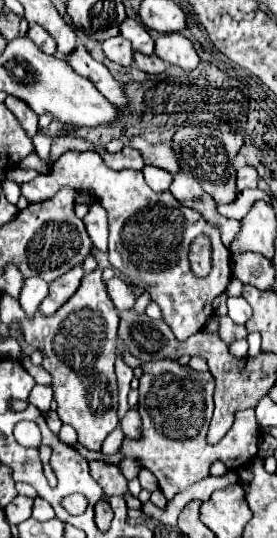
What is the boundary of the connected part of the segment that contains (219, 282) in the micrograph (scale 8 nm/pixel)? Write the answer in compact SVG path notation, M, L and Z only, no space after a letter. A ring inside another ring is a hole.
M66 151L48 171L48 177L40 175L28 183L22 183L22 195L30 201L30 203L38 203L42 199L50 199L50 195L54 195L54 191L44 185L48 179L48 183L52 183L50 187L56 191L58 185L70 185L76 191L90 191L96 195L96 201L106 209L108 213L108 223L110 223L110 243L108 243L108 259L112 263L112 267L116 267L132 285L144 289L150 293L152 301L158 303L160 311L162 311L162 319L168 323L168 327L172 329L172 333L176 335L176 341L186 341L190 335L198 333L206 321L214 315L214 307L212 301L226 291L228 279L230 279L230 263L228 263L228 249L222 245L220 241L220 231L212 225L208 225L202 215L194 209L184 207L182 203L178 203L174 199L174 195L170 191L164 193L154 193L146 181L142 171L134 171L134 169L120 169L114 171L110 169L104 159L96 153L96 151L88 151L88 153L80 153L78 151ZM198 235L208 235L210 243L212 243L212 271L206 277L196 277L192 273L192 269L188 267L188 253L190 253L190 243L194 241L194 237Z

